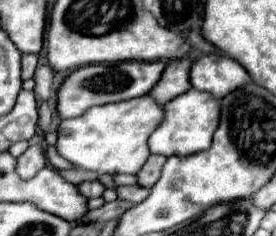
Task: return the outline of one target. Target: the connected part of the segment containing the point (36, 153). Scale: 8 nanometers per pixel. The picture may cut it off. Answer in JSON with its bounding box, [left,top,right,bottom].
[16,146,46,178]

